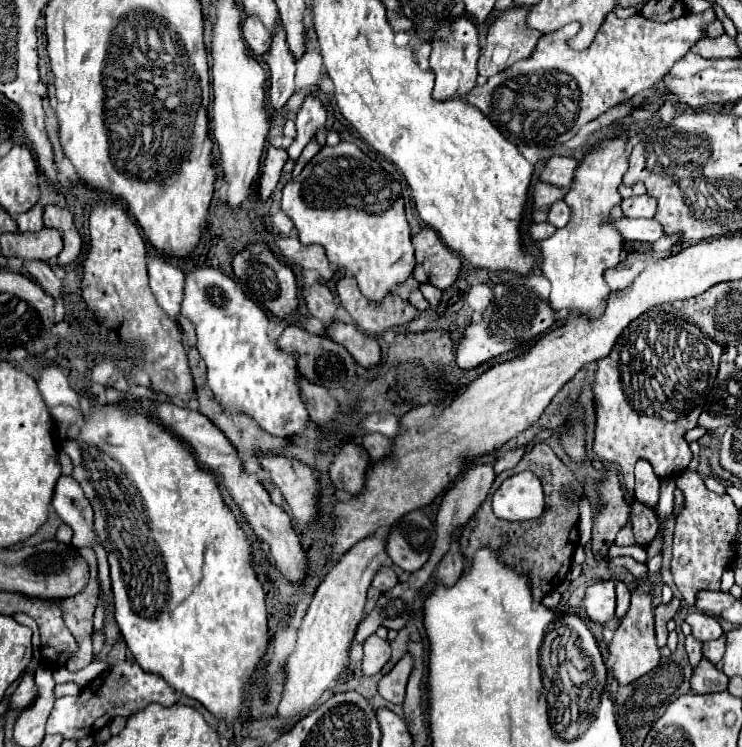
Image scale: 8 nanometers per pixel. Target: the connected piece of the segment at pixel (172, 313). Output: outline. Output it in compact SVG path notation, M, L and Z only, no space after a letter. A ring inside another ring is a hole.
M150 255L148 275L158 305L172 321L178 321L182 299L184 299L184 273L178 267L174 267L170 261Z

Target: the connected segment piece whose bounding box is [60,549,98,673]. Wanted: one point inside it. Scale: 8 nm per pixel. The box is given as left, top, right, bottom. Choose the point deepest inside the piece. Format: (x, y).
(78, 611)

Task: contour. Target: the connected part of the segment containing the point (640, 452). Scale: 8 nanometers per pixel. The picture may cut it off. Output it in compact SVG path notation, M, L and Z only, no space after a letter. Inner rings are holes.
M658 307L648 311L644 317L638 317L624 329L620 341L616 341L612 353L598 363L594 393L596 393L596 439L594 451L604 461L616 461L626 483L626 491L634 497L634 467L640 459L646 459L654 471L660 471L660 477L676 477L686 471L692 451L684 441L684 433L698 425L698 415L706 401L712 381L716 381L720 355L724 349L692 325L674 319L676 315L664 313Z

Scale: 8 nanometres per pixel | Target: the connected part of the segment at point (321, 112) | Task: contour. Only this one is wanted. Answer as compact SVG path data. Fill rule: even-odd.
M306 97L306 101L302 103L298 117L296 117L296 139L288 149L288 155L292 161L298 161L300 153L304 151L304 147L316 137L318 129L326 125L326 109L320 103L320 99L316 97Z

